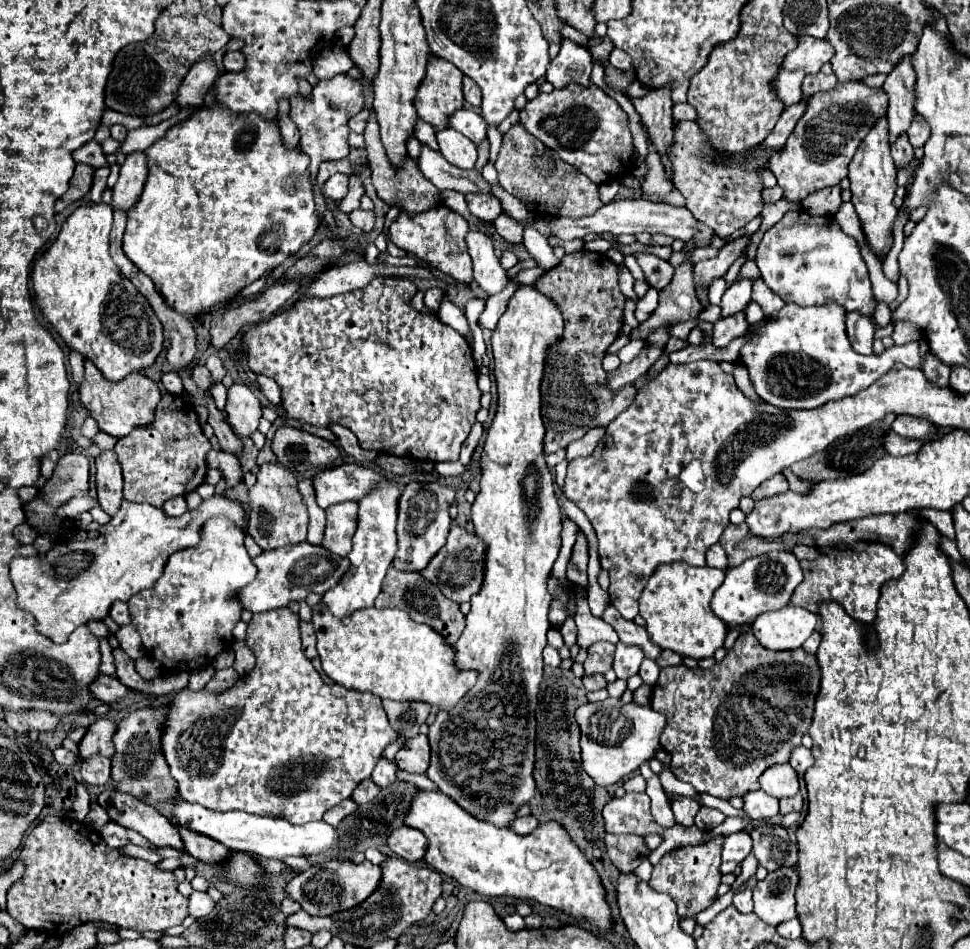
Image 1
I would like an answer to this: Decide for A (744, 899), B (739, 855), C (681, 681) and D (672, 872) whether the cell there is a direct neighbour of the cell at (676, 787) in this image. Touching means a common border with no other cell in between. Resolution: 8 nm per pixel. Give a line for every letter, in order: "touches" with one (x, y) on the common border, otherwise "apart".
A: apart
B: apart
C: touches (682, 780)
D: apart

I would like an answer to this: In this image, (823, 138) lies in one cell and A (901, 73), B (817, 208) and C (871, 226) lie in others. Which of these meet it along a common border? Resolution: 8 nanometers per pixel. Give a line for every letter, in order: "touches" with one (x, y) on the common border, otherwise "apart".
A: touches (887, 99)
B: touches (818, 190)
C: touches (860, 143)

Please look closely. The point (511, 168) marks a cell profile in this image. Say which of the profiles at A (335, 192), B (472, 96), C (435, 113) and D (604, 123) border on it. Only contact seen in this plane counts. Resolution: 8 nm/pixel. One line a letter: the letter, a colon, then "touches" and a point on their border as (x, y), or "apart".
A: apart
B: apart
C: apart
D: touches (557, 153)

